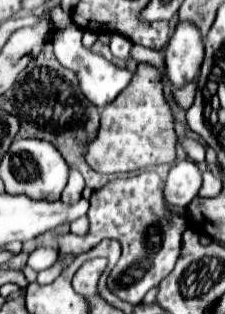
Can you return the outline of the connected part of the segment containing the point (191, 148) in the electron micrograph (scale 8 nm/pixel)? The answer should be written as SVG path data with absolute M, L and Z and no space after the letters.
M182 139L180 143L182 143L184 151L188 153L188 157L190 157L194 163L202 163L202 161L204 161L204 147L202 147L198 141L194 141L194 139Z

